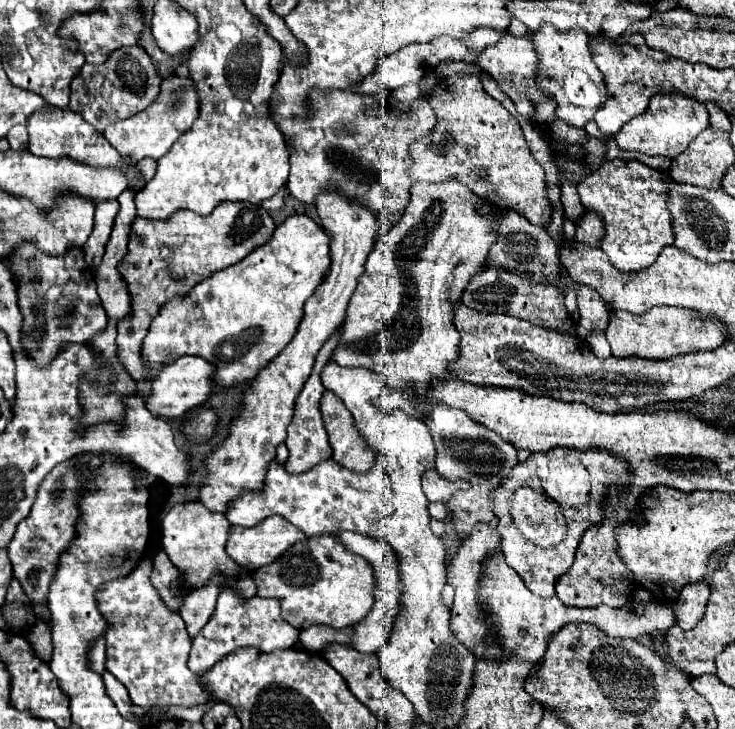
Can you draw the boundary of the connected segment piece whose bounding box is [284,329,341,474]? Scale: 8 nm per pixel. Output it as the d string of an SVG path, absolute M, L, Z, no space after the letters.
M341 329L336 331L322 346L318 354L316 354L316 364L314 364L314 370L310 374L310 378L306 380L300 396L296 398L296 408L294 408L294 418L288 426L288 436L284 440L284 444L288 446L288 460L284 464L286 472L290 474L302 474L302 472L308 472L310 468L314 468L318 462L322 460L328 460L330 458L330 444L326 440L326 430L324 430L324 422L322 422L322 414L320 414L320 398L324 394L324 386L320 382L320 370L324 368L324 364L328 362L330 354L334 348L338 346L338 342L341 336Z

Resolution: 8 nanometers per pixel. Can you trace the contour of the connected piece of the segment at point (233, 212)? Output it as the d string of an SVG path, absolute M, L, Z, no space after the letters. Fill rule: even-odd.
M222 202L208 216L180 210L168 220L158 222L136 217L136 222L132 224L128 254L118 266L130 294L130 314L124 318L124 348L118 348L118 358L134 380L148 380L162 372L160 368L146 368L140 358L140 338L148 330L160 306L178 294L190 292L192 286L204 278L210 278L214 272L240 262L256 250L256 246L270 242L274 230L276 224L270 214L262 206L248 202ZM170 266L172 276L168 276Z

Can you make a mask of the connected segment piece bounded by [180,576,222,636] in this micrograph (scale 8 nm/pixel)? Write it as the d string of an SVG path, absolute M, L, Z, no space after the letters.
M214 576L208 586L200 590L192 590L182 606L180 606L180 616L186 622L186 630L190 636L196 636L204 624L210 620L212 610L216 608L216 598L220 594L220 576Z

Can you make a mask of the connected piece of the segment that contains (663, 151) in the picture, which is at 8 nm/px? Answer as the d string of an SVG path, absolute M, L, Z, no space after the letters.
M672 92L672 94L654 94L650 98L650 106L644 114L626 122L616 134L614 140L620 150L636 150L650 156L666 156L676 158L682 154L688 144L708 126L708 112L706 106L690 96Z

